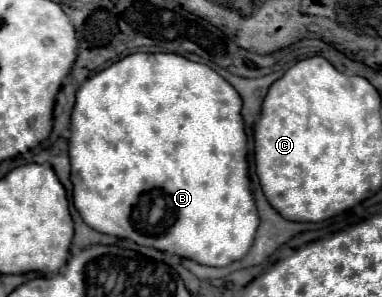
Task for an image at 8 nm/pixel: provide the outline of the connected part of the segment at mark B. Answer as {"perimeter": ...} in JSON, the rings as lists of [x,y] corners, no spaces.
{"perimeter":[[[133,53],[125,59],[113,63],[111,67],[103,69],[101,73],[87,79],[77,89],[75,109],[71,113],[71,139],[69,139],[69,159],[71,159],[71,181],[73,181],[73,205],[81,213],[83,221],[107,235],[115,235],[121,239],[131,239],[137,245],[153,247],[157,251],[165,251],[171,255],[179,255],[185,259],[193,259],[201,265],[211,267],[225,267],[237,259],[241,259],[255,237],[259,215],[255,209],[255,201],[249,189],[249,175],[247,175],[247,135],[243,129],[241,117],[243,101],[239,93],[211,67],[203,63],[189,61],[175,53]]]}

